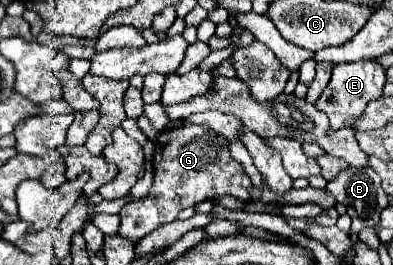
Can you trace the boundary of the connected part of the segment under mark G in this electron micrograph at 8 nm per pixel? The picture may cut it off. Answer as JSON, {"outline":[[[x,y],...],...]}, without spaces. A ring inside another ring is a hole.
{"outline":[[[204,124],[176,126],[160,132],[154,144],[154,186],[148,196],[138,202],[128,202],[120,210],[120,236],[138,242],[158,226],[172,222],[182,208],[194,206],[202,200],[212,200],[224,194],[230,194],[240,202],[250,200],[250,178],[244,174],[242,166],[232,160],[228,152],[228,140],[220,138],[212,128]]]}

